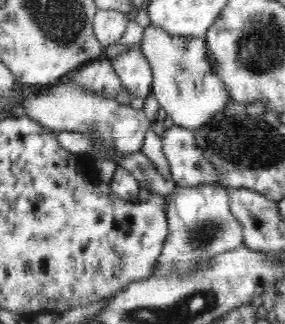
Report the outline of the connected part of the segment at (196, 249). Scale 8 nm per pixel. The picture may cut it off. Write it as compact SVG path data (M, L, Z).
M215 186L178 187L166 197L168 236L154 274L191 274L209 268L211 260L244 244L243 226L231 214L227 189Z

